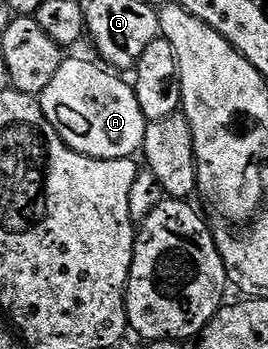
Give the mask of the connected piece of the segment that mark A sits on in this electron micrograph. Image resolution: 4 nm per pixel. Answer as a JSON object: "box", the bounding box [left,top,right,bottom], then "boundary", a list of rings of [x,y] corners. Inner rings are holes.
{"box":[38,58,149,159],"boundary":[[[65,58],[44,94],[39,96],[38,102],[50,125],[54,125],[60,139],[70,149],[95,159],[127,159],[143,148],[149,120],[144,118],[138,105],[135,86],[129,80],[127,83],[126,80],[119,79],[116,76],[119,74],[113,73],[107,66],[96,63],[91,63],[88,59]]]}

